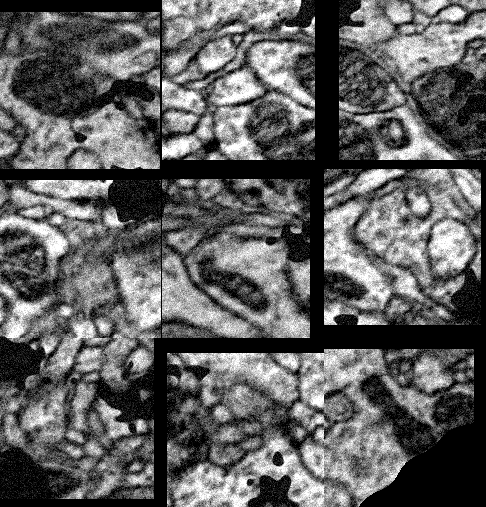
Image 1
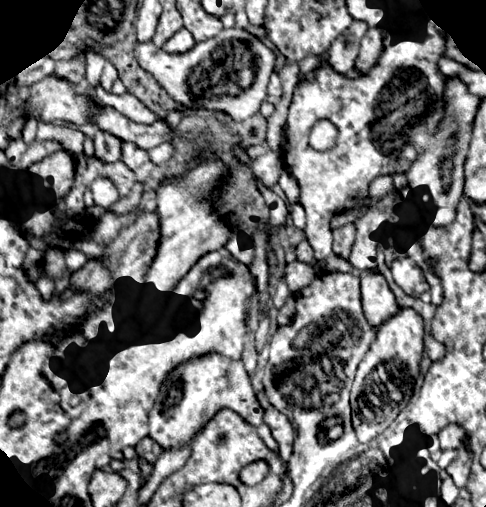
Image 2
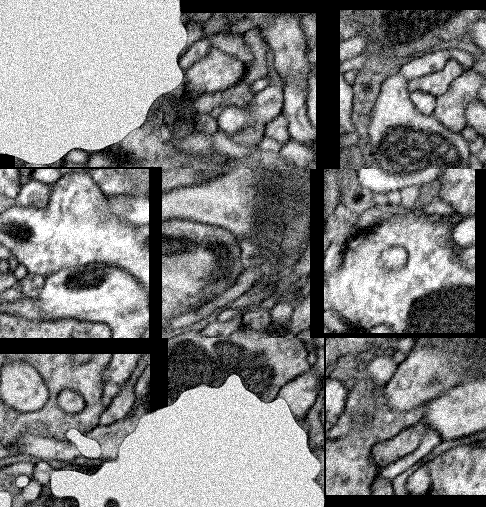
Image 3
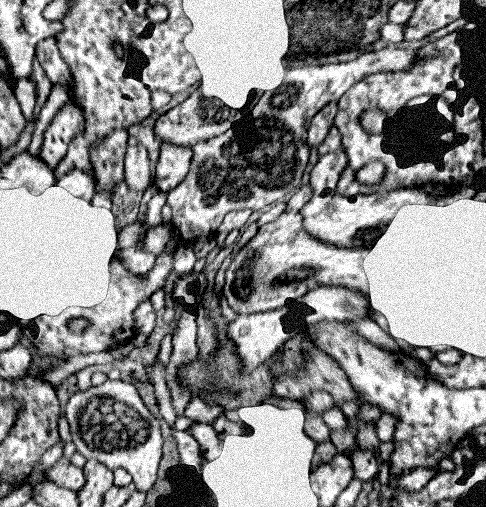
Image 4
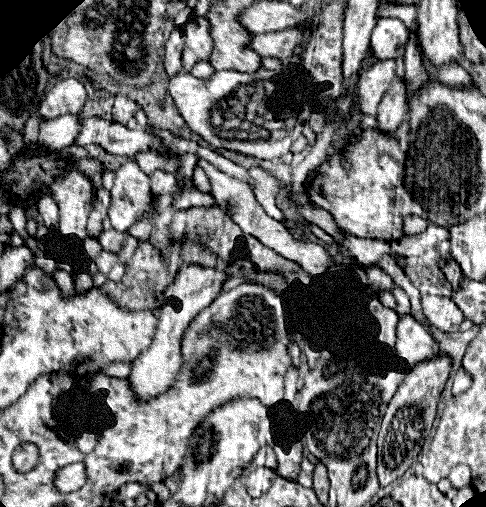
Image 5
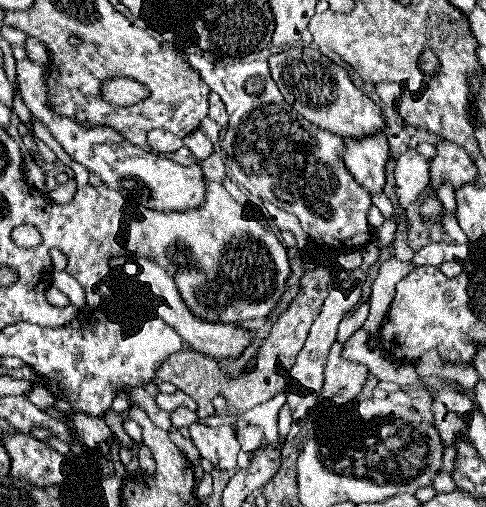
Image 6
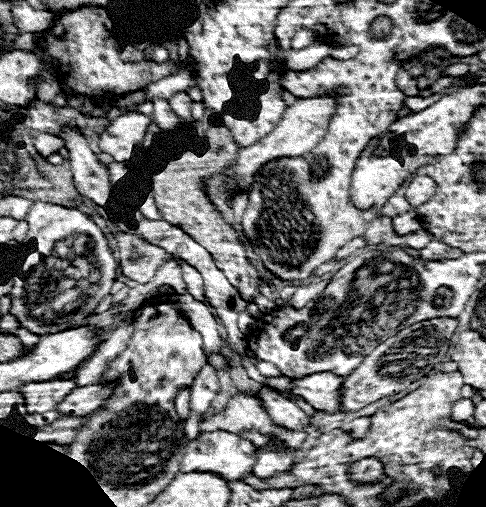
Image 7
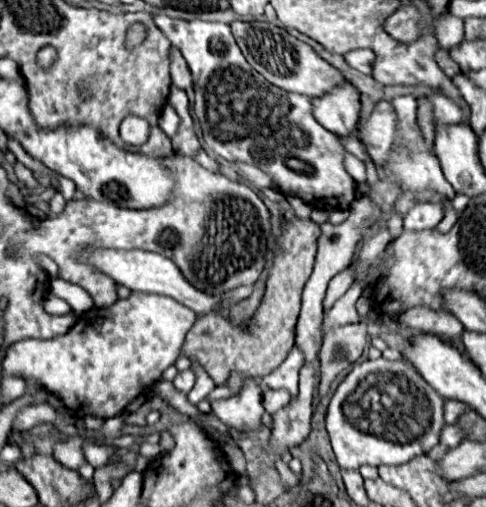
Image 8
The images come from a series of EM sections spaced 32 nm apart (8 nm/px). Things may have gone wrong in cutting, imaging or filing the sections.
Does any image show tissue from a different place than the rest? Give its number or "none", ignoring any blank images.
none

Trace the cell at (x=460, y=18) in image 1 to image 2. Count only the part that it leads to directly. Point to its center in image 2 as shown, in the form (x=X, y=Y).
(x=448, y=492)

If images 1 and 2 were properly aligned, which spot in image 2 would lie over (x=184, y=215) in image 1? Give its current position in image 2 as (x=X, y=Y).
(x=268, y=248)

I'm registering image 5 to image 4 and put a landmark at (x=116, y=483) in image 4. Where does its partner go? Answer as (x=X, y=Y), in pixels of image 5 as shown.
(x=207, y=62)

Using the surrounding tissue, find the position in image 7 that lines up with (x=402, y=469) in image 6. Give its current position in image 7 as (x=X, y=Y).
(x=36, y=293)

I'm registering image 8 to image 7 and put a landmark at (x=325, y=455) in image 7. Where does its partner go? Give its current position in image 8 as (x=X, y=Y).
(x=405, y=69)

